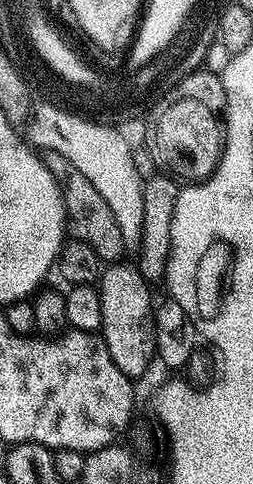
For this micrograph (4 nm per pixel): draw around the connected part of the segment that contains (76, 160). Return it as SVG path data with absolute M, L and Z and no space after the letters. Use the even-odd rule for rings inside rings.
M31 110L27 118L28 124L28 141L34 147L42 148L44 151L59 152L59 156L63 156L76 170L83 172L83 176L87 176L87 180L91 180L91 184L95 184L95 192L99 192L99 196L103 196L103 200L107 200L107 208L111 208L111 212L115 212L115 221L119 223L119 228L123 232L123 240L127 244L137 244L140 240L143 181L135 170L135 163L132 159L133 146L120 134L121 130L112 126L100 126L97 123L84 125L79 118L71 118L64 112L45 112L45 110Z

